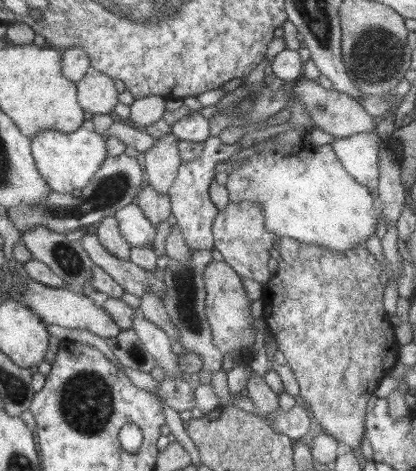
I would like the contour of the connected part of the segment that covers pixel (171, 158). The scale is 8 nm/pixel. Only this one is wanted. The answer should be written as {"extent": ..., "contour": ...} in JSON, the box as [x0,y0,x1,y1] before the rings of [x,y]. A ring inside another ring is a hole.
{"extent":[145,132,180,195],"contour":[[[171,132],[156,138],[153,146],[145,153],[146,182],[158,193],[166,195],[176,178],[180,163],[179,138]]]}

